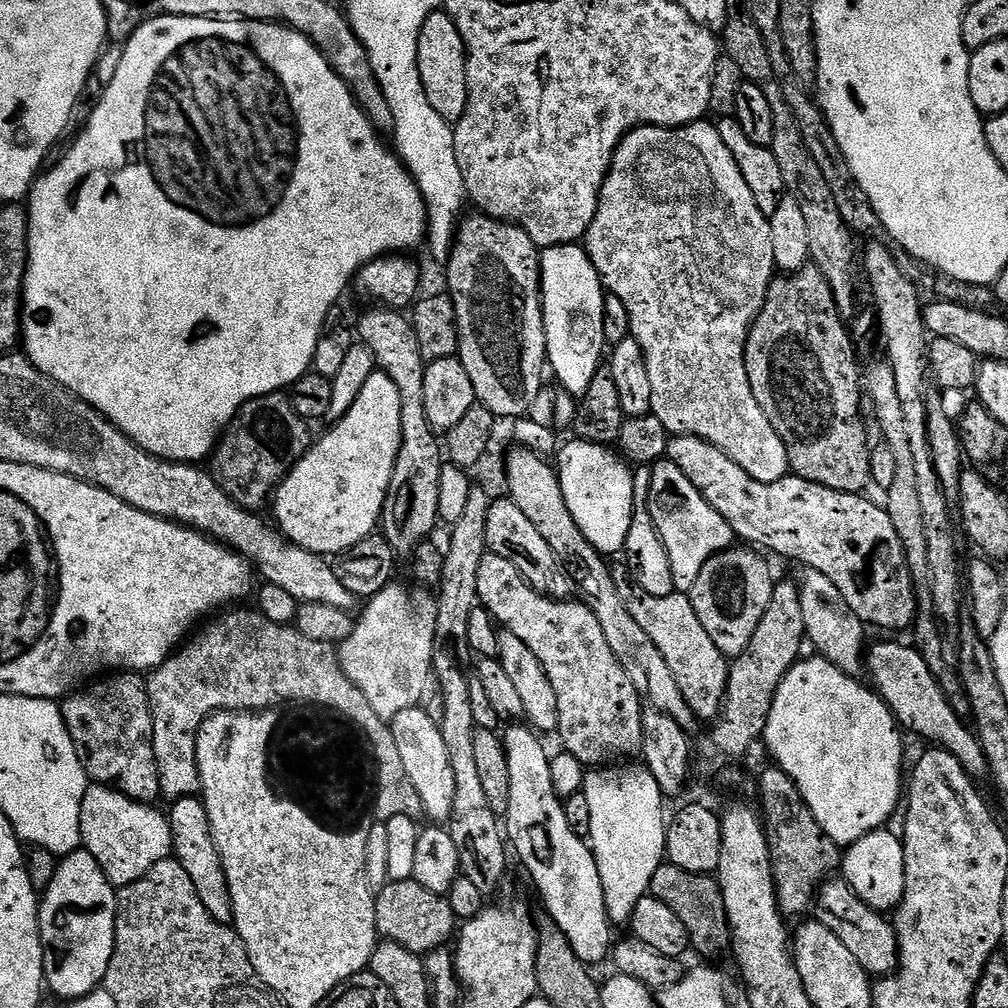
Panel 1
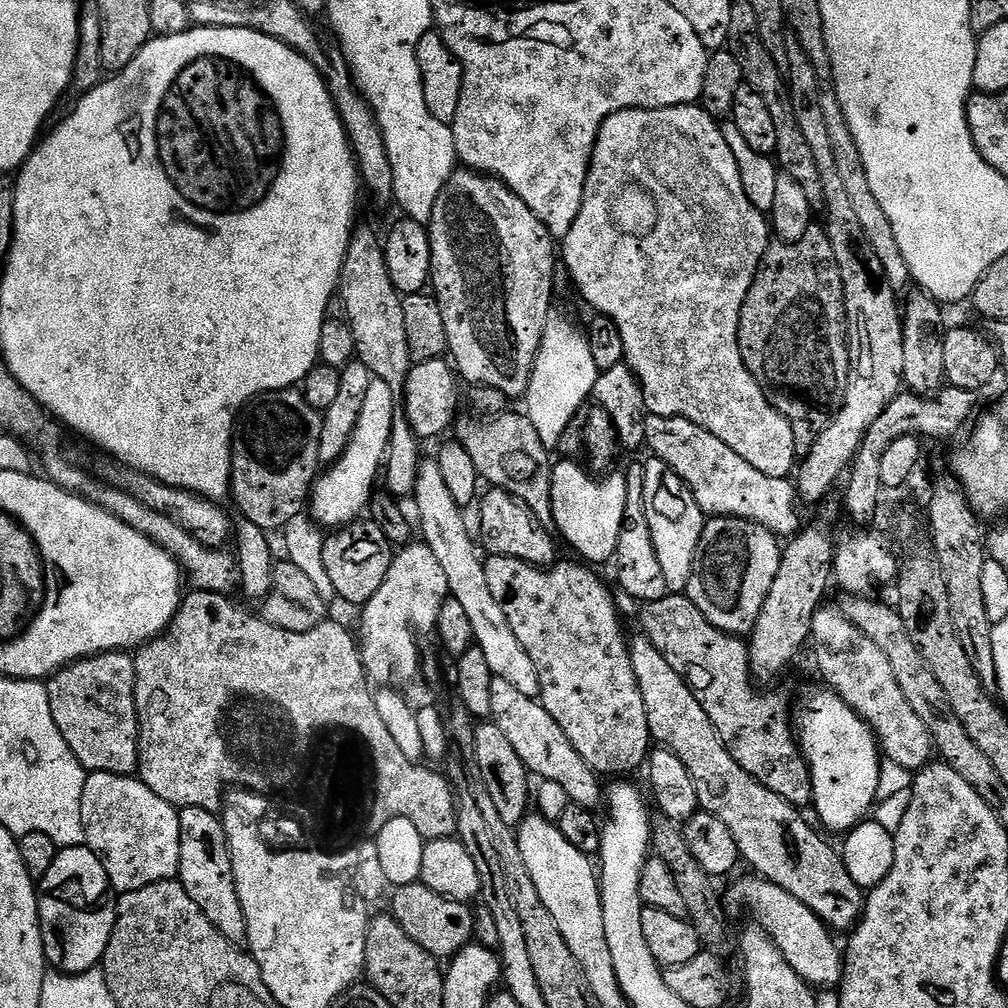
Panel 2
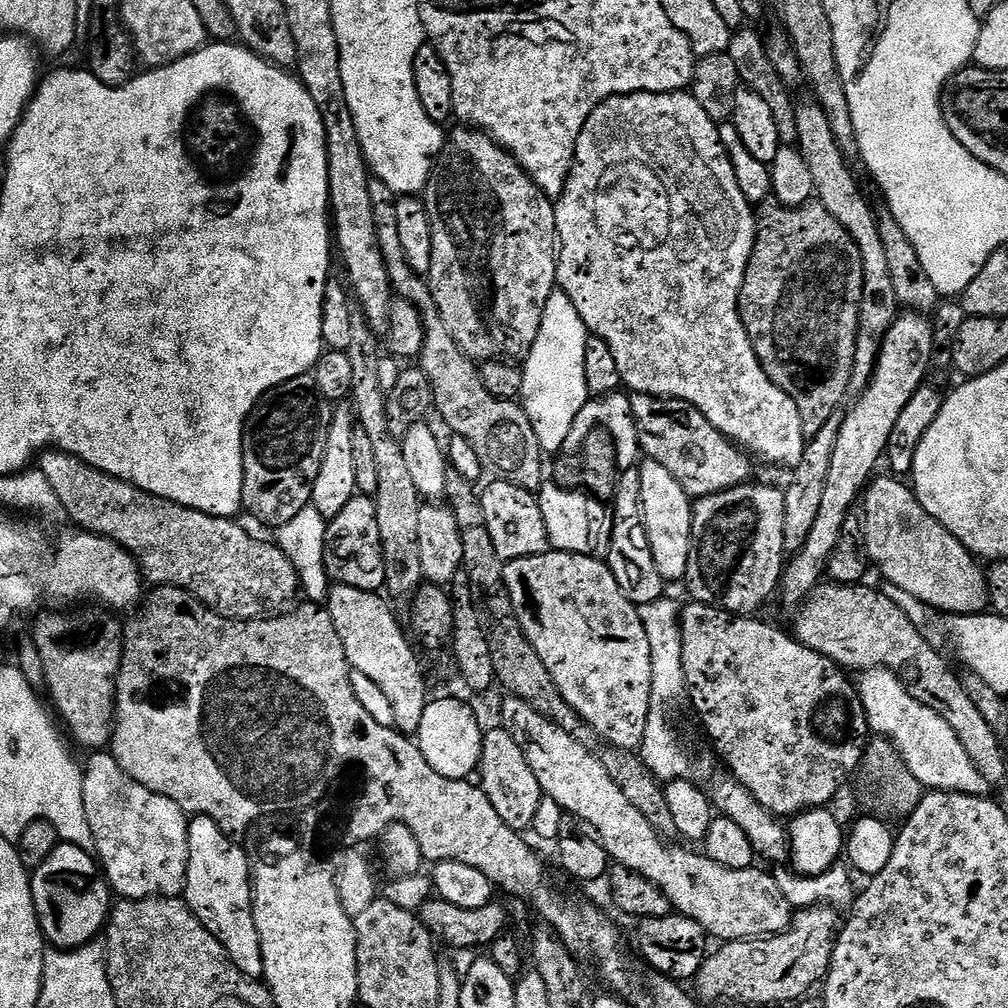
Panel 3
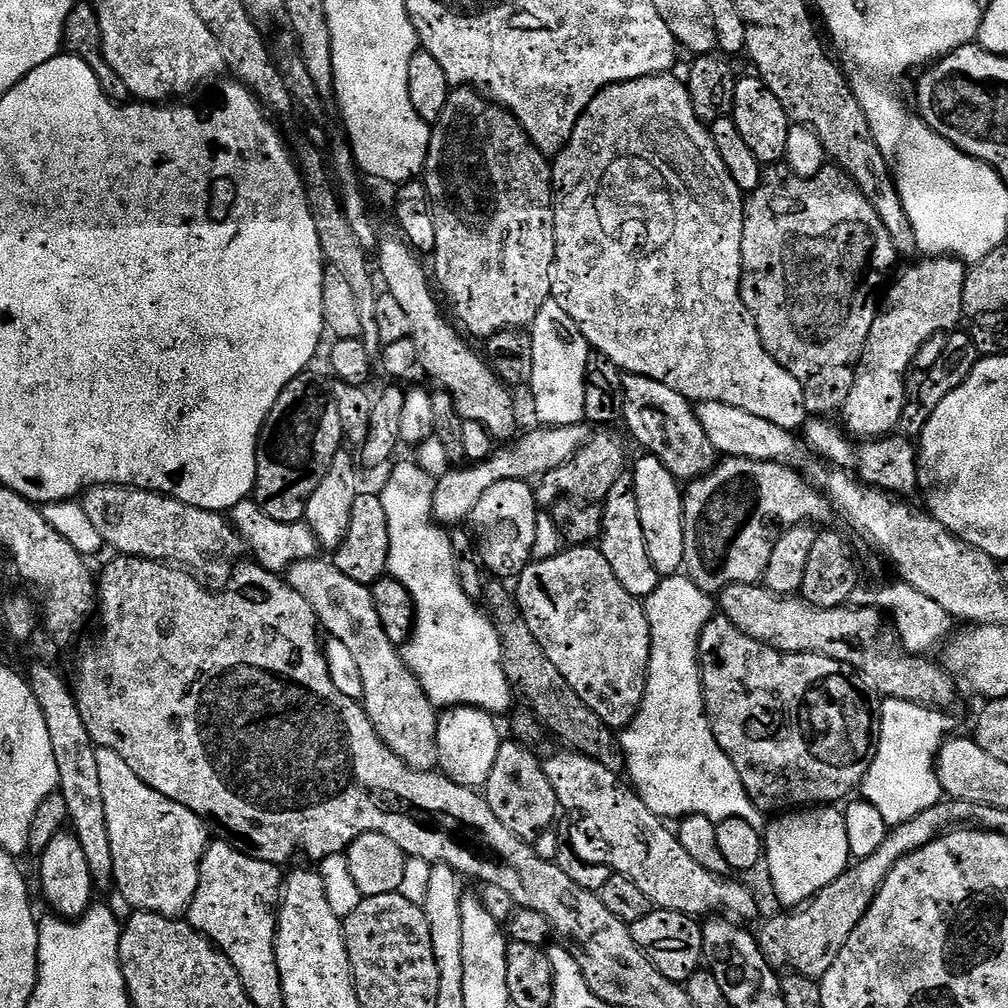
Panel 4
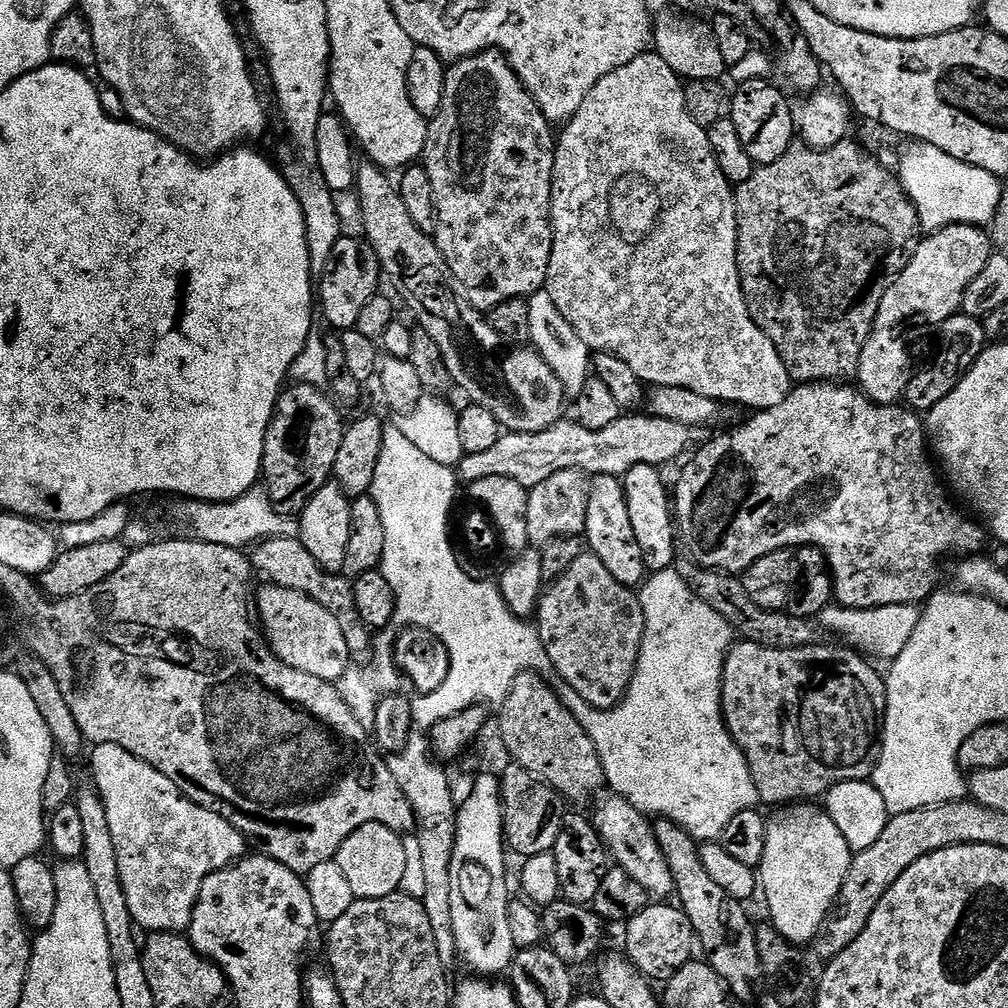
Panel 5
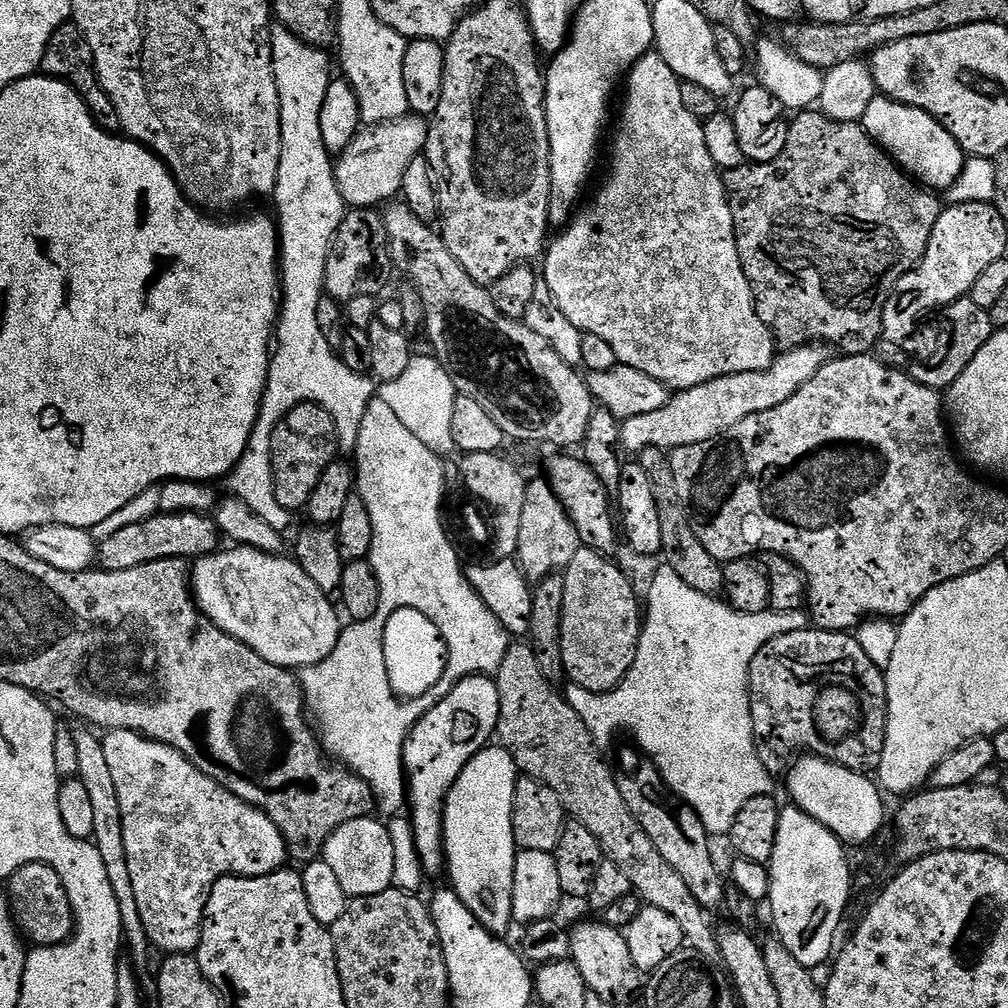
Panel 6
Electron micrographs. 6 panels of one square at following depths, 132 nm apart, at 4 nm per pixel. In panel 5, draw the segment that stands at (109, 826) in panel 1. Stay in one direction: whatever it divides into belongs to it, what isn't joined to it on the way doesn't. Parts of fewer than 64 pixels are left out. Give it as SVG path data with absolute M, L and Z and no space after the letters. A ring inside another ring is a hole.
M97 744L91 752L91 783L106 806L106 819L110 822L114 851L118 853L118 874L122 874L122 890L126 890L130 914L149 934L183 933L192 925L194 906L198 902L202 882L206 882L210 874L244 859L246 837L230 822L226 822L226 818L214 814L214 810L206 810L183 796L173 780L166 778L166 774L142 762L142 758L134 758L134 754L122 750L122 746Z

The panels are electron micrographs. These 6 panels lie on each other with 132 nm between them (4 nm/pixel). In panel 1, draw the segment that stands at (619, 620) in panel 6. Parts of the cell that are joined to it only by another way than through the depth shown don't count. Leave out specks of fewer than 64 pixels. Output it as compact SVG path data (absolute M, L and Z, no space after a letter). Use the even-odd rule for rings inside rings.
M493 552L485 554L482 566L478 566L478 600L503 631L522 638L534 658L542 662L542 670L546 670L546 678L550 678L550 686L554 686L554 695L558 697L558 737L564 743L563 751L574 754L585 766L619 766L643 753L641 694L634 682L626 678L618 658L614 658L602 635L602 626L587 603L576 598L541 596L506 558L498 558Z

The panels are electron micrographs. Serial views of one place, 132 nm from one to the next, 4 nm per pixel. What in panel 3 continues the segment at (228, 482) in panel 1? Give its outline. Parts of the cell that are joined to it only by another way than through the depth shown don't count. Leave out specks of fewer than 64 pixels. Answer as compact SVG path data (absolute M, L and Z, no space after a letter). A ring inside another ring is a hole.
M312 374L299 376L282 386L273 388L256 405L256 409L252 411L252 415L248 418L248 425L244 427L244 481L242 482L242 498L244 502L242 508L245 513L248 511L258 523L269 524L269 529L272 530L281 528L283 524L290 522L290 518L302 514L302 510L311 505L312 495L314 494L314 482L318 482L318 470L322 470L322 454L326 454L326 438L330 434L330 422L332 421L333 411L333 405L318 390L316 377Z

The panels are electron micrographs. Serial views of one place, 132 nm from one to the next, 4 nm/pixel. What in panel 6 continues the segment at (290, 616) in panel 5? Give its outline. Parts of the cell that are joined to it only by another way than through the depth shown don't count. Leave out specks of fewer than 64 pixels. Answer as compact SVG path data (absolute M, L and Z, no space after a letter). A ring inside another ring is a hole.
M243 546L226 548L217 550L210 556L199 557L190 568L190 587L204 616L213 620L226 634L238 638L238 642L250 646L254 654L266 658L266 662L279 668L299 670L321 664L323 660L330 658L330 654L338 646L342 631L341 613L330 597L322 594L322 590L318 590L318 586L310 582L306 570L302 570L295 559L288 557L287 560L287 555L284 554Z

